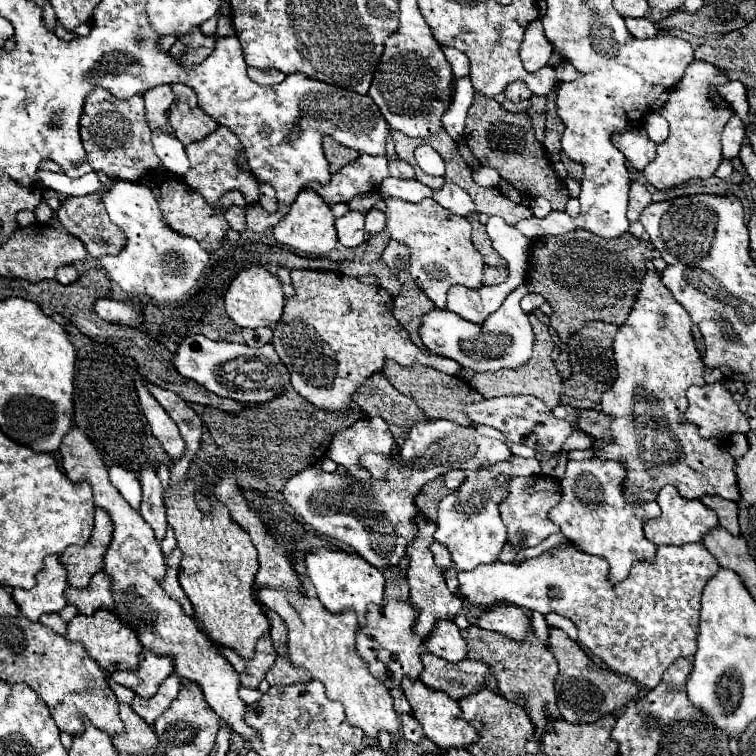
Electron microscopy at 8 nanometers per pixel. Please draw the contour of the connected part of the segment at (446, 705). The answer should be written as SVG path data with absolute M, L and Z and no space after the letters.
M405 680L403 684L403 692L411 704L411 712L413 716L419 720L419 724L423 726L423 732L429 740L433 740L439 748L443 750L451 750L451 748L465 748L471 742L479 740L477 730L461 718L461 706L457 700L449 698L445 692L441 690L429 690L421 680Z

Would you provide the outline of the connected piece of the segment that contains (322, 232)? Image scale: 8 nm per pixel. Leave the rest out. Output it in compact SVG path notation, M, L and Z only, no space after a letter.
M307 188L307 190L299 192L289 214L273 228L273 236L277 242L291 246L295 250L309 252L309 254L327 254L337 246L337 232L335 232L333 220L335 220L335 216L331 212L331 208L325 204L325 200L317 192Z

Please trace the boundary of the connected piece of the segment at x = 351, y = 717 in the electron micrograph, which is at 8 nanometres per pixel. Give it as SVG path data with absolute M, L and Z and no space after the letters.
M255 586L257 600L269 610L277 612L289 632L287 652L295 666L305 666L315 680L321 680L327 690L329 700L339 700L345 706L347 720L353 726L359 726L365 736L377 738L379 730L389 732L391 736L399 734L399 716L393 710L393 698L383 684L377 684L377 678L369 674L369 666L361 660L355 648L357 616L355 612L329 612L313 592L307 590L285 590L273 586Z

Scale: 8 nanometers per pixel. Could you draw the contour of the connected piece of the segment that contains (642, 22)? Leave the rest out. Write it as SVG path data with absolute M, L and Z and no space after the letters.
M625 18L625 24L635 38L653 38L659 34L649 18Z

